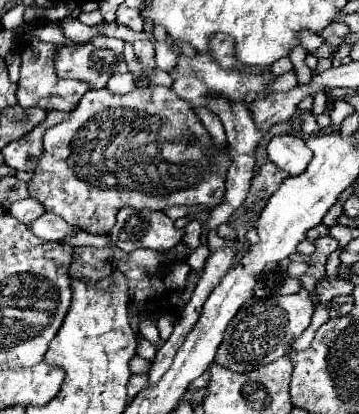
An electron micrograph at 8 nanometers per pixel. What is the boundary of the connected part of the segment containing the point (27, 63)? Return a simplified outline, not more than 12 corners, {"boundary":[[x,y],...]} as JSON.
{"boundary":[[20,46],[20,106],[72,110],[90,88],[54,74],[56,48]]}

